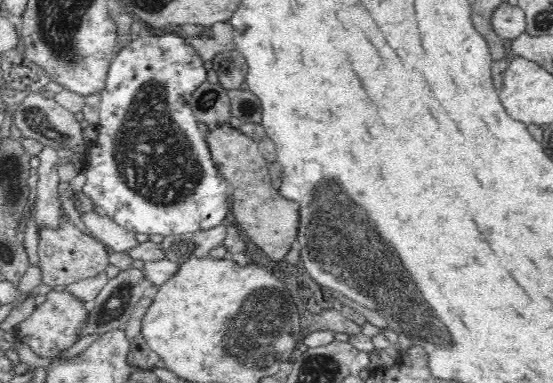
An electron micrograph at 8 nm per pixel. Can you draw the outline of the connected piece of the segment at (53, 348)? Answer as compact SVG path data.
M53 287L41 288L46 299L36 305L36 309L18 323L16 340L25 343L41 358L52 358L70 349L86 334L86 324L90 317L92 304L84 303L84 299L68 290L55 291Z

